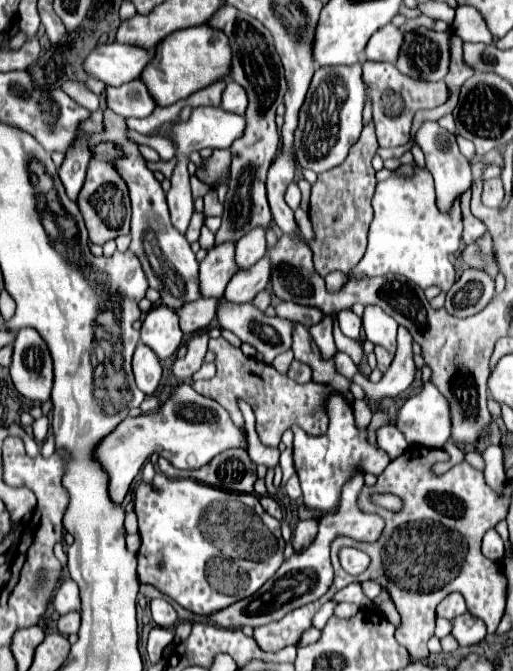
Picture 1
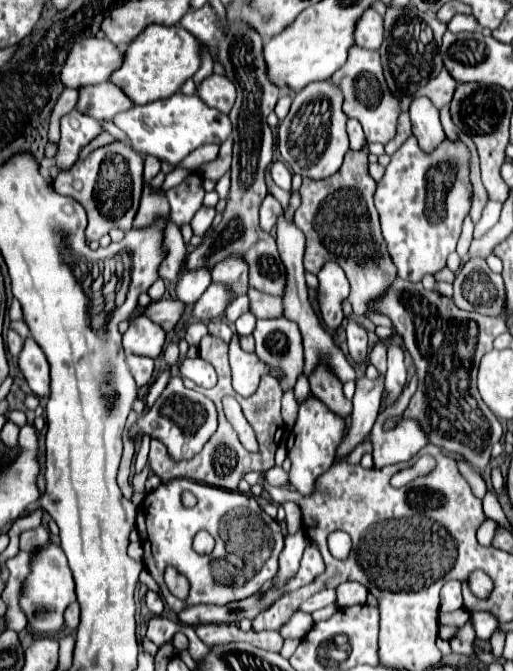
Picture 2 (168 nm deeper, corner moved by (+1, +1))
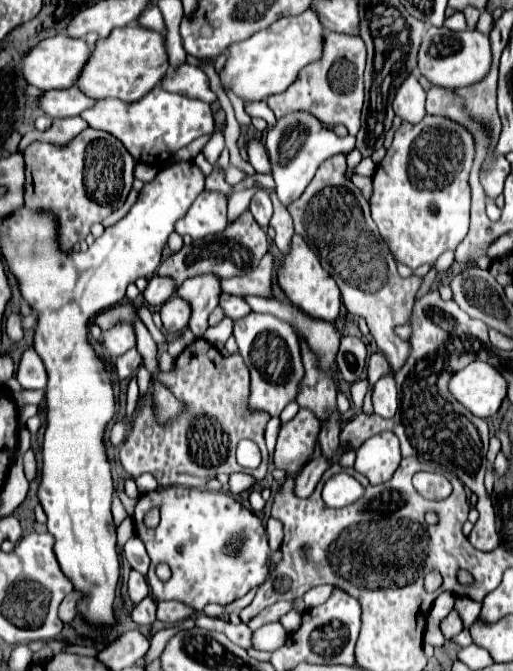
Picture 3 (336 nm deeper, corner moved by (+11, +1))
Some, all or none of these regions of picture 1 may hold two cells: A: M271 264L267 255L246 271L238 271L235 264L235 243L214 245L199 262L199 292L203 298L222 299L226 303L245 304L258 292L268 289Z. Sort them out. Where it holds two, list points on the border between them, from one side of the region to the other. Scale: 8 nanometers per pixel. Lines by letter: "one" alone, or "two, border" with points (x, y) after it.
A: two, border (238, 271), (227, 281), (223, 288), (222, 298)

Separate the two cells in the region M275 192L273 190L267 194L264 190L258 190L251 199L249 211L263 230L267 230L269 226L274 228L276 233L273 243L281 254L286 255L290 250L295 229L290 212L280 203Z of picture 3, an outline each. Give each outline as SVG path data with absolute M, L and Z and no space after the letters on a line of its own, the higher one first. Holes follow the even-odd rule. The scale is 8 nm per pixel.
M258 190L250 202L249 211L263 230L269 227L269 221L273 213L273 205L269 195L264 190Z
M273 190L268 194L273 205L273 213L268 225L273 227L276 232L273 243L281 254L286 255L290 250L290 241L292 241L292 236L295 235L295 229L290 212L287 211L287 207L280 203L275 192L276 190Z

